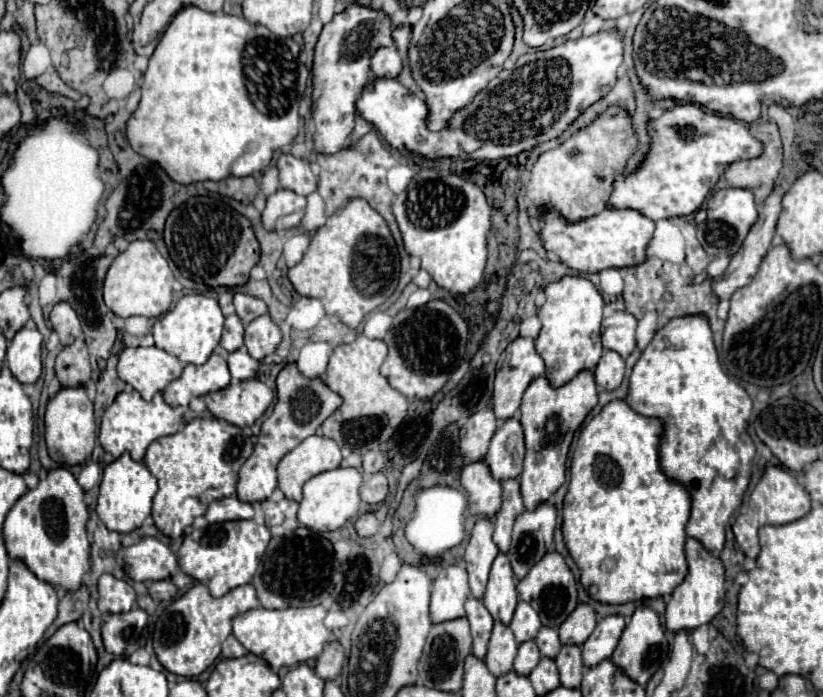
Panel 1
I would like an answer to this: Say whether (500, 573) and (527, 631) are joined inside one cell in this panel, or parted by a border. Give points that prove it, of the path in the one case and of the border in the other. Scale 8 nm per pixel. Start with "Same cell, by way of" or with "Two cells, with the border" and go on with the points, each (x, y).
Two cells, with the border (509, 625), (511, 623), (511, 620), (513, 619), (515, 608), (517, 607), (519, 600)

